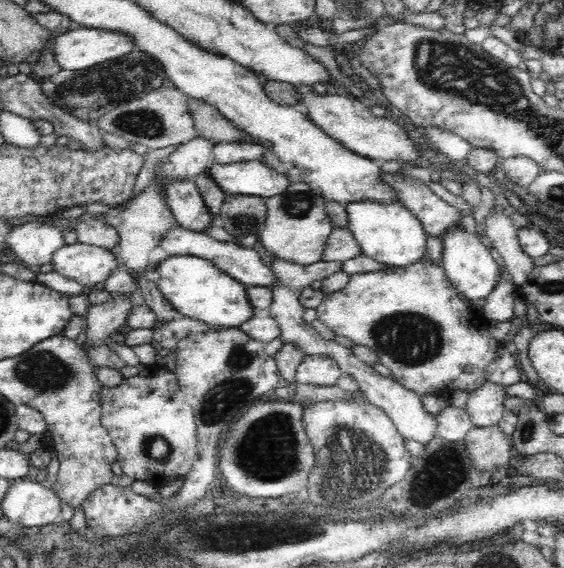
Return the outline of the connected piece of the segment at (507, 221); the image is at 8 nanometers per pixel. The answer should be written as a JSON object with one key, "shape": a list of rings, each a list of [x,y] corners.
{"shape":[[[496,207],[484,219],[485,235],[493,248],[503,257],[504,268],[509,271],[514,287],[521,287],[533,271],[533,258],[521,250],[518,229],[511,218],[506,217],[500,207]]]}

